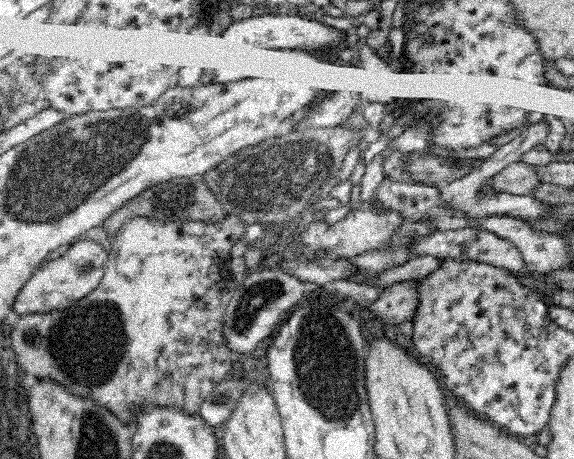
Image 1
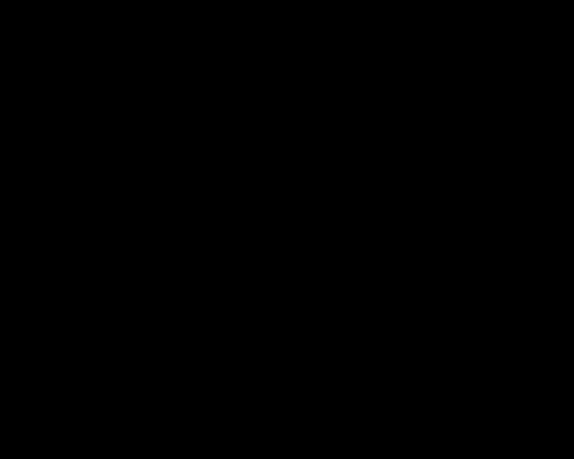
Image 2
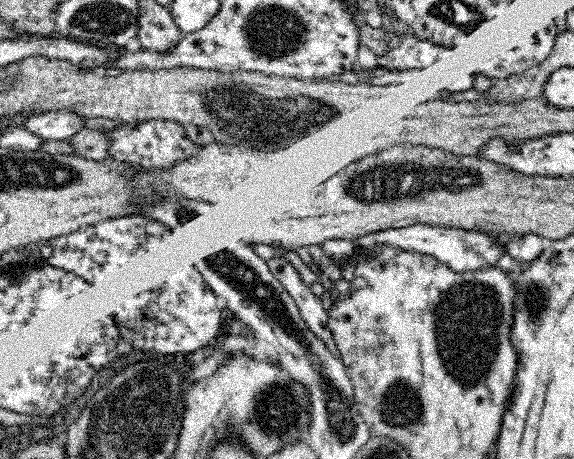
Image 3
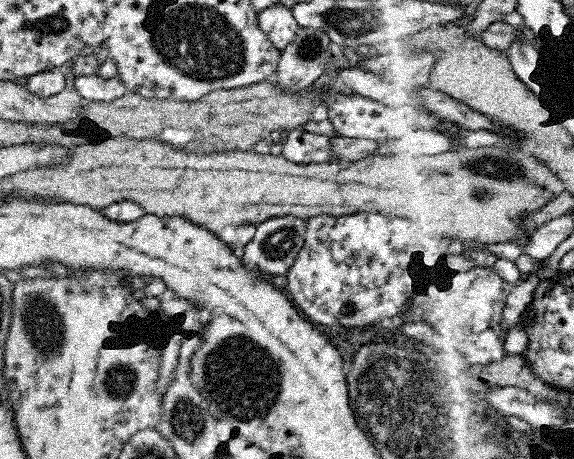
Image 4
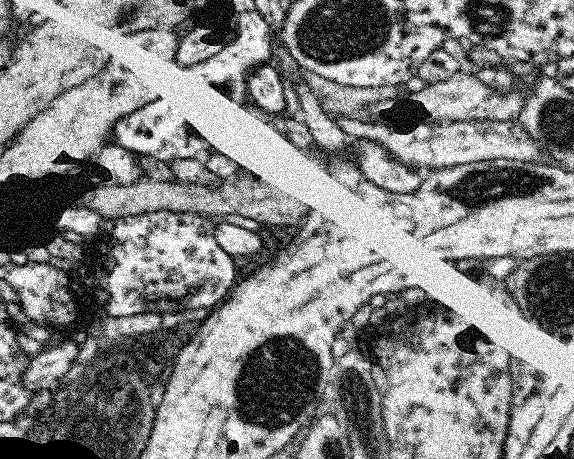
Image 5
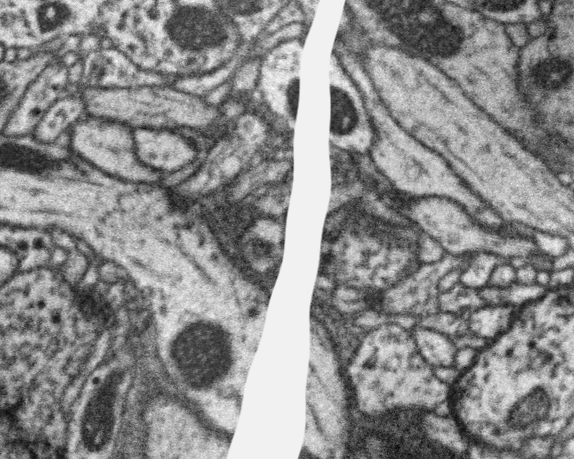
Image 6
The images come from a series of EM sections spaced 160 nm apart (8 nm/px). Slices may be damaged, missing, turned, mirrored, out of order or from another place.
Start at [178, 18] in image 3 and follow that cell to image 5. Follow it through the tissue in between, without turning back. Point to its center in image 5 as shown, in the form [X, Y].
[179, 125]

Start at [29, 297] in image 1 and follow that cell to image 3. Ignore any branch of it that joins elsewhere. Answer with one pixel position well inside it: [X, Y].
[465, 251]

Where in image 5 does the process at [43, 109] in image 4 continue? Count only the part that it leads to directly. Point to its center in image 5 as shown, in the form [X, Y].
[462, 97]

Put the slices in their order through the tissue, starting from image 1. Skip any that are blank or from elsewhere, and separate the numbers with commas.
1, 3, 4, 5, 6

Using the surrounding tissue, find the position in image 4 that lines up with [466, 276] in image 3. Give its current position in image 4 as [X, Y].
[42, 270]

